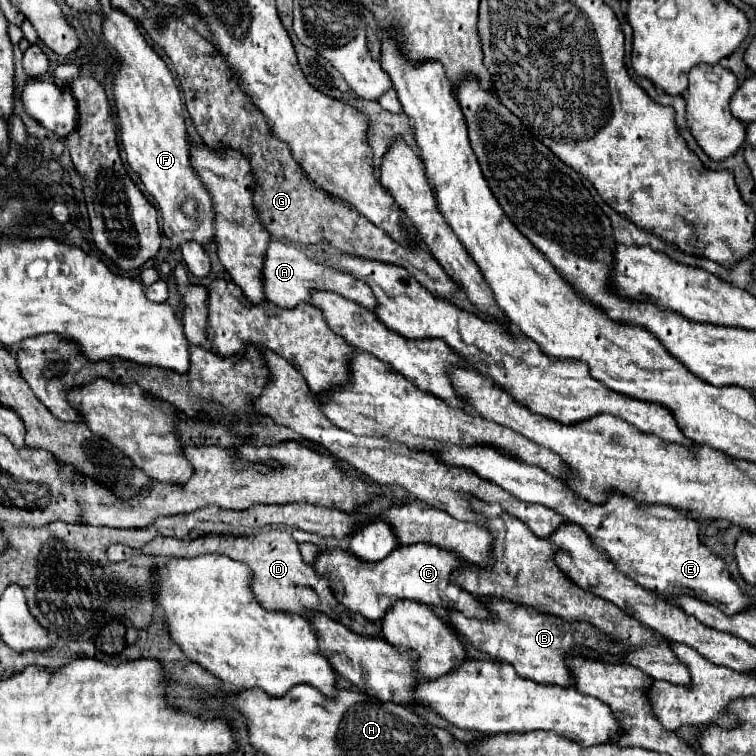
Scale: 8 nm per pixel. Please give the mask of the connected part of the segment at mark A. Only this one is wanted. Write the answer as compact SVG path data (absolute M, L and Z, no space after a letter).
M272 240L268 244L266 256L264 256L264 268L262 268L262 286L264 286L264 296L266 302L272 302L280 308L294 308L300 302L310 302L310 290L330 290L336 292L348 300L354 300L362 306L366 306L368 310L372 310L372 306L376 306L372 290L368 284L354 280L348 274L342 274L330 266L318 264L316 260L308 258L304 252L300 252L294 246L288 246L284 242Z

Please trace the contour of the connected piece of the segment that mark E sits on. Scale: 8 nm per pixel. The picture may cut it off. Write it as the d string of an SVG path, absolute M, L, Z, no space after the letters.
M442 446L432 454L440 454L440 458L448 458L448 462L476 470L480 478L496 482L496 486L508 490L522 502L542 504L562 514L566 520L580 524L594 546L608 554L610 562L622 574L648 590L658 590L658 594L664 596L688 594L718 606L724 614L736 614L752 606L750 598L730 578L724 560L700 542L696 518L684 512L668 506L636 506L632 498L620 498L620 494L610 494L604 504L590 504L566 490L560 478L552 478L552 474L540 470L540 466L522 466L516 458L496 454L496 450L488 450L488 446Z

